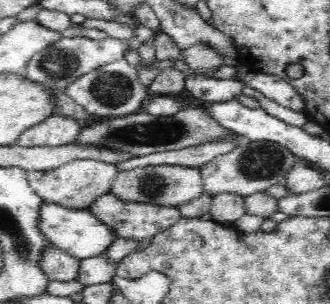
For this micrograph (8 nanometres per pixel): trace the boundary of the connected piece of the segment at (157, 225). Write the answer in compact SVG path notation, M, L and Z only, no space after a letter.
M112 191L95 199L88 209L95 217L99 218L103 224L115 230L115 236L125 239L144 240L152 238L155 234L175 225L175 223L182 218L179 207L165 207L151 203L121 201L117 199L117 197L114 197Z

